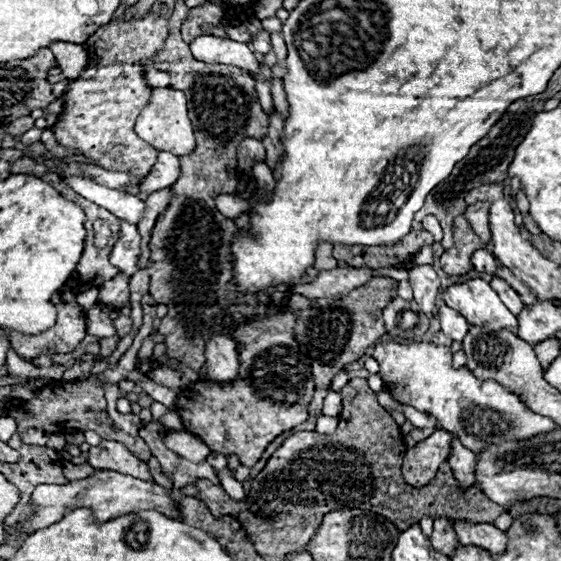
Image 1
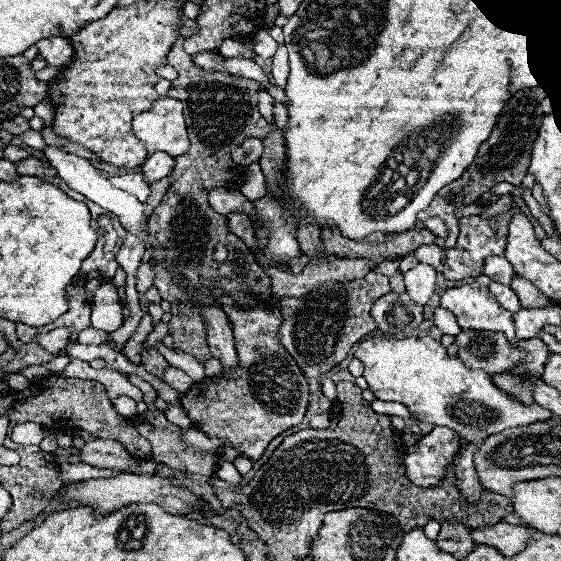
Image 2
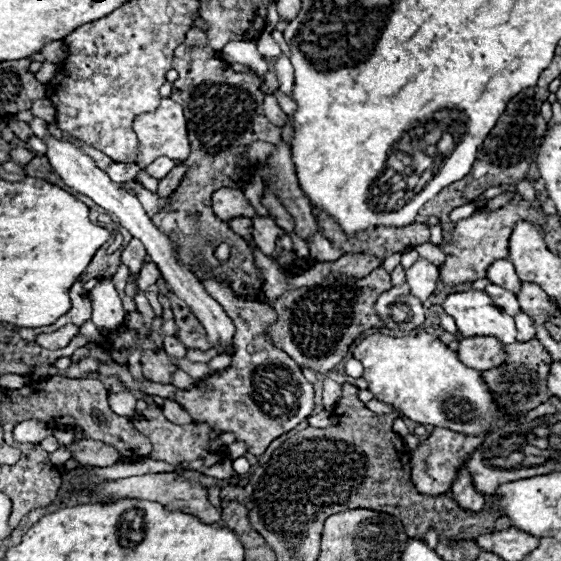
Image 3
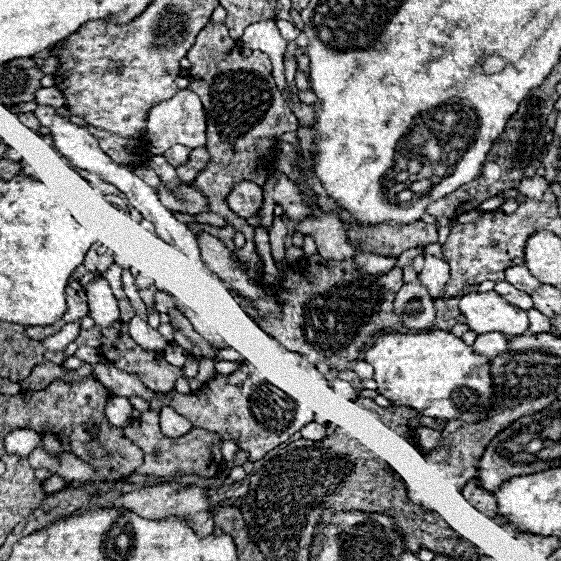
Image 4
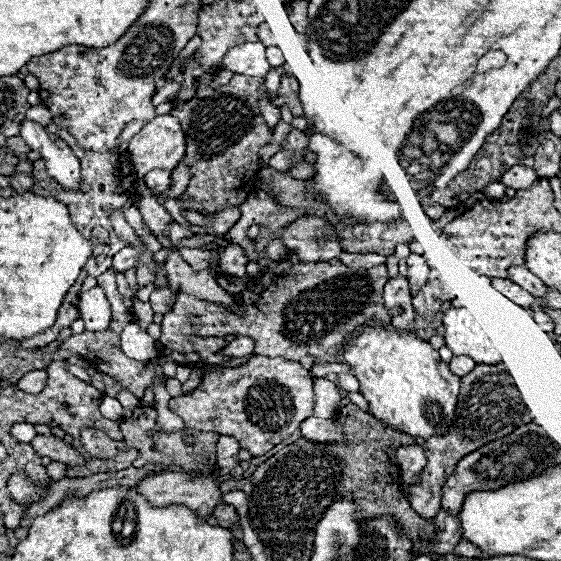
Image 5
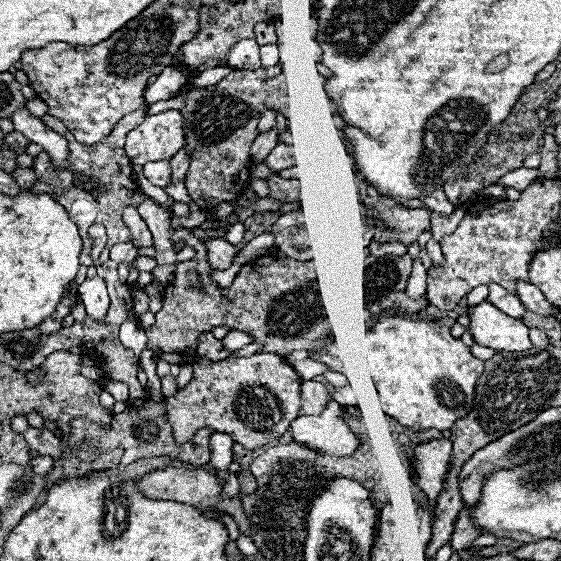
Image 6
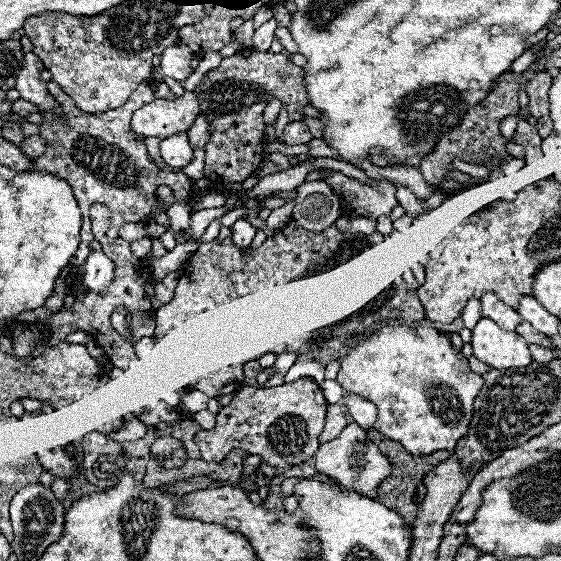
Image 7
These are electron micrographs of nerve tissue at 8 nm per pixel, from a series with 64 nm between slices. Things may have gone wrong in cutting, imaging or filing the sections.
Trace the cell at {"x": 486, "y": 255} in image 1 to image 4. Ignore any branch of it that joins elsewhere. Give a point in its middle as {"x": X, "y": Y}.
{"x": 517, "y": 275}

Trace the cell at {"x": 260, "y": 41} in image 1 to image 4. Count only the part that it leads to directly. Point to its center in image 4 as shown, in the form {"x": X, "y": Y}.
{"x": 287, "y": 30}

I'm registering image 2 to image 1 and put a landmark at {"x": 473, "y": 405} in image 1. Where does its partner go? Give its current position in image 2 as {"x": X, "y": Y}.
{"x": 469, "y": 399}

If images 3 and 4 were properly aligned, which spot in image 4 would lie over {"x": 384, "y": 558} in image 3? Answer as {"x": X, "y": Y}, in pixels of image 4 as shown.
{"x": 372, "y": 559}

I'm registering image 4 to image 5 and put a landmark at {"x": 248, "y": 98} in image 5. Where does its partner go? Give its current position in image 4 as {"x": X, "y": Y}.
{"x": 268, "y": 75}

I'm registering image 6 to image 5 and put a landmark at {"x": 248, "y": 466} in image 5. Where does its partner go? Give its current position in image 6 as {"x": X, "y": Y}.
{"x": 240, "y": 462}

